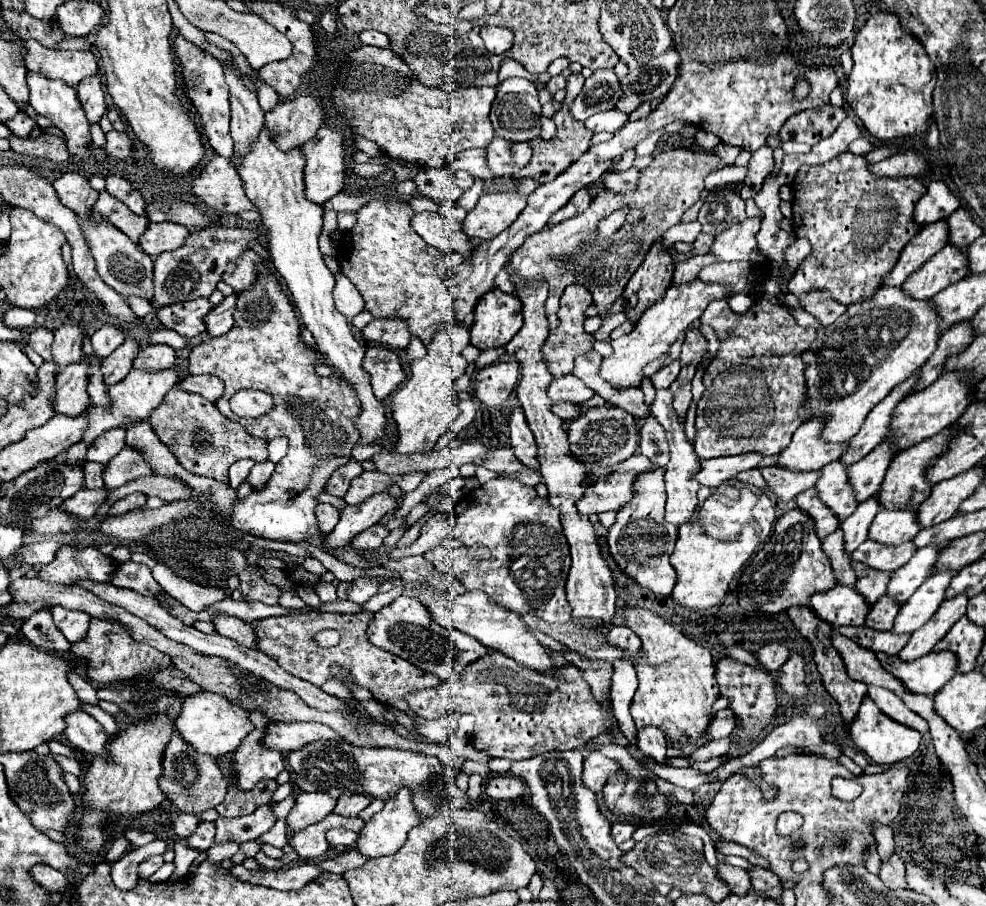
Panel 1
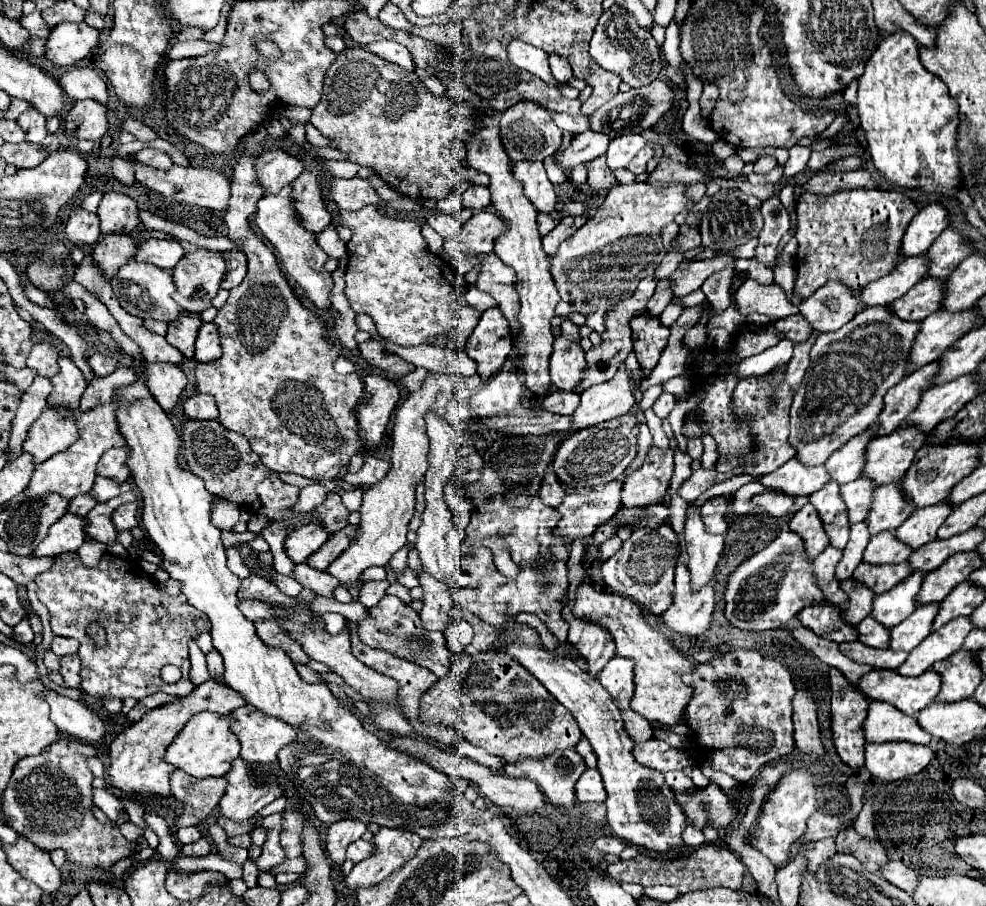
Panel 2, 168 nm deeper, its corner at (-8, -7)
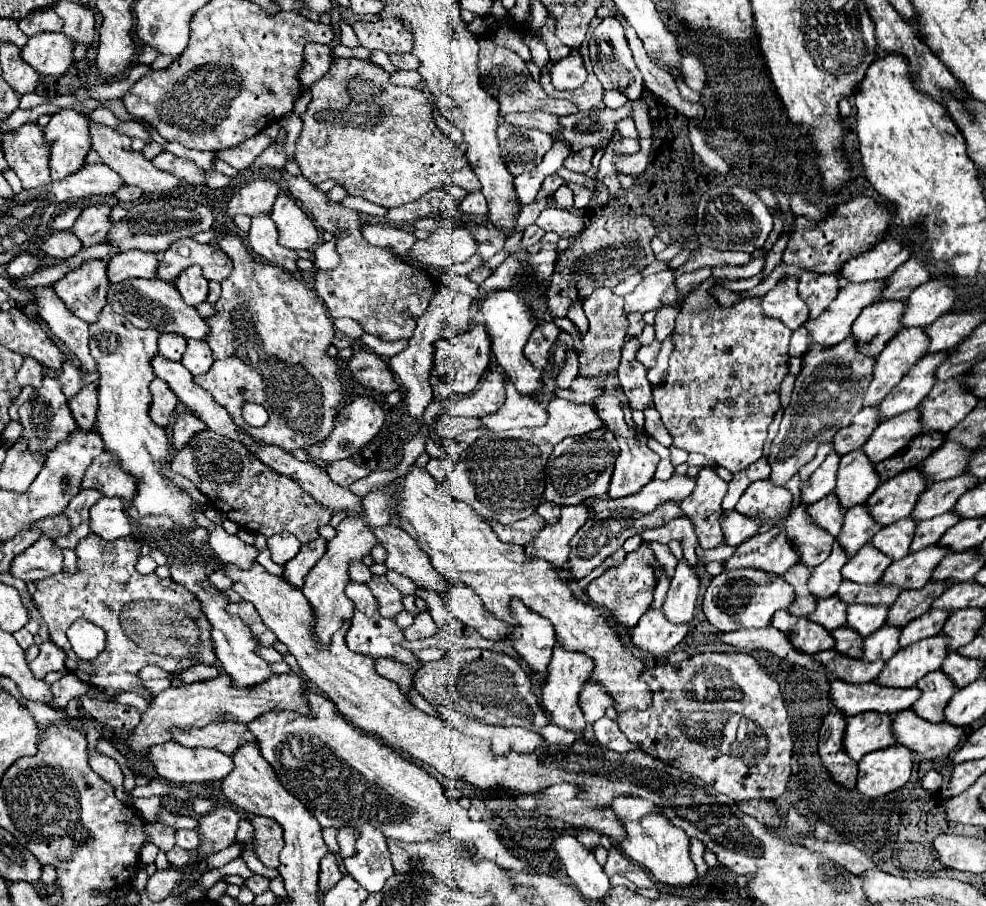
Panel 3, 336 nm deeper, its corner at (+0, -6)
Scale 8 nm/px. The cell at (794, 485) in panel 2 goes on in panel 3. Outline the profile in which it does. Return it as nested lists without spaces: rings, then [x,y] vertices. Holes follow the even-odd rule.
[[[770,479],[754,481],[740,497],[736,509],[748,517],[764,517],[766,521],[782,517],[792,507],[792,493],[786,487],[774,485]]]

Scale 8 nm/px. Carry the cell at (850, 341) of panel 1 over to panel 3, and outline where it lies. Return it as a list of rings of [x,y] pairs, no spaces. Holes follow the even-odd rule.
[[[848,335],[834,347],[810,345],[802,355],[802,371],[796,377],[790,405],[784,411],[780,431],[772,441],[768,461],[772,465],[770,479],[774,485],[786,485],[808,461],[814,459],[822,443],[832,443],[834,435],[850,425],[854,413],[862,409],[864,393],[872,383],[876,357],[860,351],[854,335]]]

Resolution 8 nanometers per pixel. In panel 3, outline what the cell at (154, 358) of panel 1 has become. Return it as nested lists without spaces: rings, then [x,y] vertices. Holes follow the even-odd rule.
[[[156,377],[150,383],[150,391],[152,391],[152,407],[150,407],[150,417],[166,427],[170,423],[170,415],[178,403],[178,397],[174,395],[174,391],[170,391],[170,387],[166,385],[166,381],[162,381],[160,377]]]

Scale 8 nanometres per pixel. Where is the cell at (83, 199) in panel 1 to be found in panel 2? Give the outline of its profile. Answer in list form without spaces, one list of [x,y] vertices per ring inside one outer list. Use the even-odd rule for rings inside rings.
[[[80,208],[72,210],[64,234],[72,246],[94,246],[100,238],[98,216],[84,212]]]

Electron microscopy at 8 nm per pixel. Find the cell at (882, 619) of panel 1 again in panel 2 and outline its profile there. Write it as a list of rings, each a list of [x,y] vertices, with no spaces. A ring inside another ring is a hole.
[[[872,616],[858,622],[856,630],[858,630],[858,642],[862,642],[866,646],[872,646],[872,648],[888,648],[888,642],[890,642],[888,632],[890,630],[884,628],[882,624],[878,624]]]

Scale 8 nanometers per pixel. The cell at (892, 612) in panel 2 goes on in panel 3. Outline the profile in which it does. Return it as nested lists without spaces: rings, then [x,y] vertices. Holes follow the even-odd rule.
[[[854,603],[848,605],[848,627],[858,629],[858,633],[862,633],[862,637],[868,637],[870,633],[878,631],[888,617],[890,605],[862,605],[862,603]]]

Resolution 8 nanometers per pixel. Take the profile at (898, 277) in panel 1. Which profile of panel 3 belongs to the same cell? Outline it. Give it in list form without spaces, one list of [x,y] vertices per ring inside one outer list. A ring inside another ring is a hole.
[[[874,279],[874,281],[864,281],[864,283],[850,283],[844,281],[840,285],[840,293],[838,297],[828,305],[828,309],[818,317],[818,319],[810,319],[804,323],[804,327],[810,331],[810,343],[820,343],[820,345],[836,345],[838,341],[844,341],[844,337],[850,335],[850,327],[854,323],[854,319],[858,317],[858,313],[866,307],[872,305],[874,301],[878,301],[882,297],[882,289],[886,289],[886,279]]]

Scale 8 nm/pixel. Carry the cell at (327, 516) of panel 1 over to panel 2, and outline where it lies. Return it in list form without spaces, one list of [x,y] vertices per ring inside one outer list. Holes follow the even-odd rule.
[[[310,522],[288,534],[284,542],[284,552],[294,564],[306,562],[306,558],[314,554],[328,540],[328,536],[330,534],[326,534],[326,530],[322,530],[316,522]]]

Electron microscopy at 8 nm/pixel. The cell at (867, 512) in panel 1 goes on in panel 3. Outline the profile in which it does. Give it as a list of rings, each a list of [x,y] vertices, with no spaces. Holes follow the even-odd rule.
[[[838,539],[834,541],[834,549],[830,553],[830,557],[820,563],[818,567],[812,569],[812,577],[810,577],[810,593],[814,593],[820,599],[826,599],[830,595],[834,595],[838,591],[838,585],[842,581],[842,573],[840,569],[846,565],[848,555],[844,553],[842,545],[838,543]]]

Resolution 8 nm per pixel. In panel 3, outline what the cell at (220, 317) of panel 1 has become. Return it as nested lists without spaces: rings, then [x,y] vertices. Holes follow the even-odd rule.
[[[188,339],[188,349],[180,361],[192,375],[202,375],[212,365],[212,349],[202,339]]]

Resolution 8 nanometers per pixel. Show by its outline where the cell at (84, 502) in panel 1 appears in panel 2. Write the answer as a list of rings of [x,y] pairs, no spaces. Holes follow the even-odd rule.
[[[64,514],[64,518],[60,518],[48,530],[48,536],[36,546],[32,556],[54,558],[58,554],[78,550],[86,540],[86,534],[82,530],[84,524],[86,524],[86,518],[80,518],[80,516],[74,516],[74,514]]]

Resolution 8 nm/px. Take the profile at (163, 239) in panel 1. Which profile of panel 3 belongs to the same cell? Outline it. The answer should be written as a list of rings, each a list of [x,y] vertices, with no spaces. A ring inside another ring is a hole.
[[[132,249],[126,253],[118,253],[108,261],[108,279],[112,283],[130,279],[130,277],[156,277],[158,257],[152,251]]]

